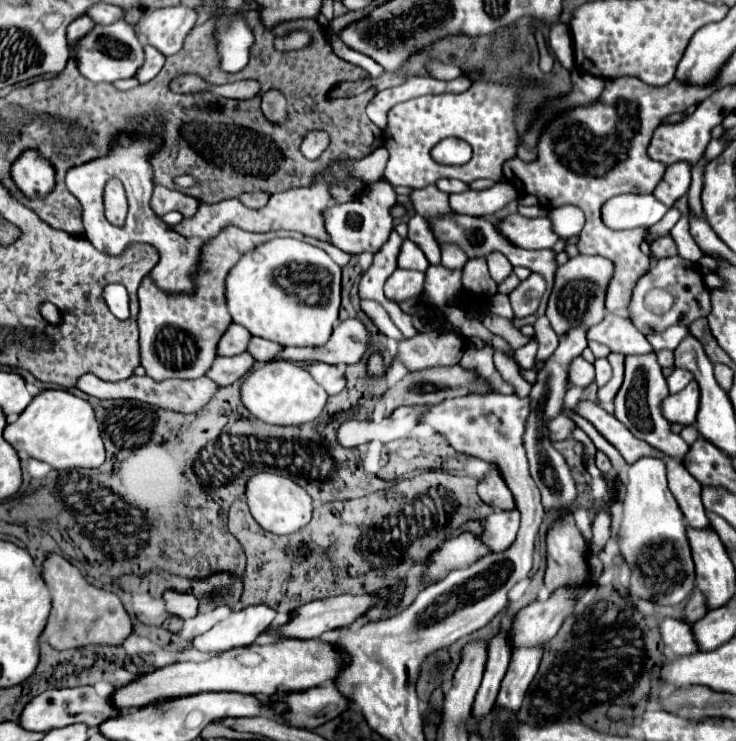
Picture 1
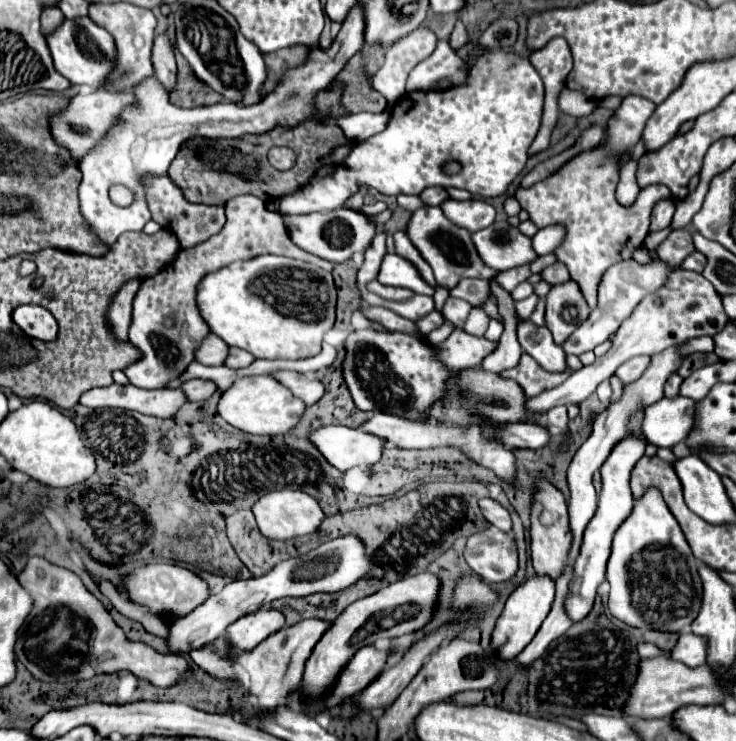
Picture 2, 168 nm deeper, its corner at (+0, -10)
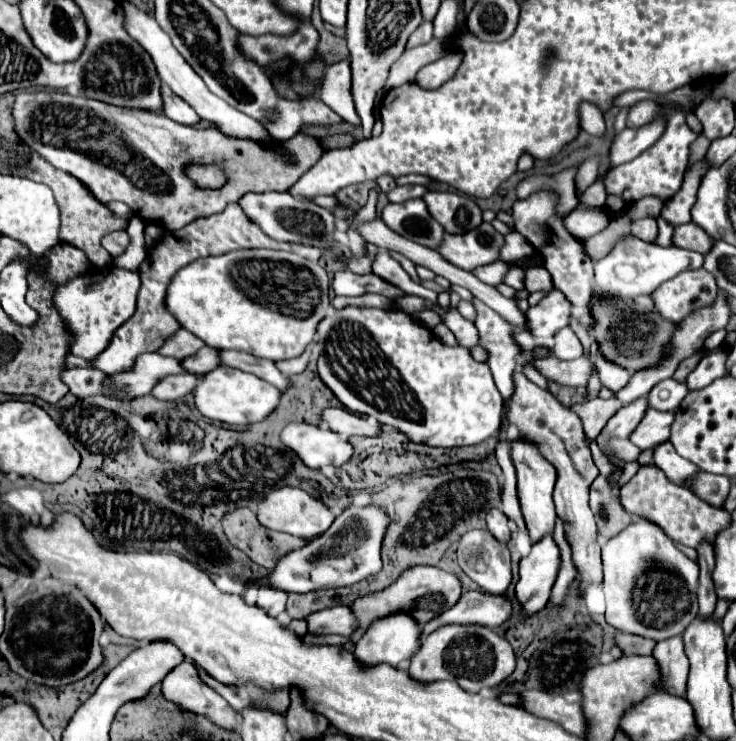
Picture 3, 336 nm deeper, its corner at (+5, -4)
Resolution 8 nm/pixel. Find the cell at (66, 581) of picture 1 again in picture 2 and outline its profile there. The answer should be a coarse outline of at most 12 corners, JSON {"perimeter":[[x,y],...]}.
{"perimeter":[[30,558],[14,654],[64,684],[128,670],[172,688],[182,656],[130,642],[74,572]]}

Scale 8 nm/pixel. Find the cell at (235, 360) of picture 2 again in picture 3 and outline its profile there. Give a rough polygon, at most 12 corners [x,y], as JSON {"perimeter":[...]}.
{"perimeter":[[213,346],[185,358],[187,372],[207,374],[223,364]]}

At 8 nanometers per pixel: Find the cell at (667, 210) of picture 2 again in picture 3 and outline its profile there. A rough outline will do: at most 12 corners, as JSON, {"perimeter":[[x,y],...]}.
{"perimeter":[[653,216],[631,222],[631,234],[653,242],[657,220]]}

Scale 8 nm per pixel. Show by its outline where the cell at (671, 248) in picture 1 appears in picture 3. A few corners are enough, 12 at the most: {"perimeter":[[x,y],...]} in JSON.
{"perimeter":[[693,222],[675,226],[673,246],[705,254],[713,240]]}

